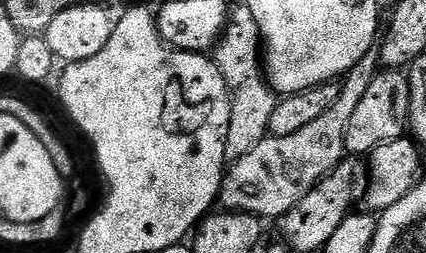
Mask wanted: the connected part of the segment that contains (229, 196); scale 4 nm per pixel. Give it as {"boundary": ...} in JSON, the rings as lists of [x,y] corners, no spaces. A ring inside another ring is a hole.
{"boundary":[[[378,52],[365,54],[342,78],[337,103],[333,103],[325,115],[319,116],[314,123],[301,127],[301,131],[293,135],[266,135],[247,155],[230,162],[223,174],[223,186],[219,188],[218,204],[232,213],[252,213],[260,219],[278,219],[297,207],[297,203],[301,203],[301,199],[313,191],[318,181],[328,177],[344,160],[347,153],[345,127],[349,127],[353,111],[357,111],[361,98],[380,71]]]}

